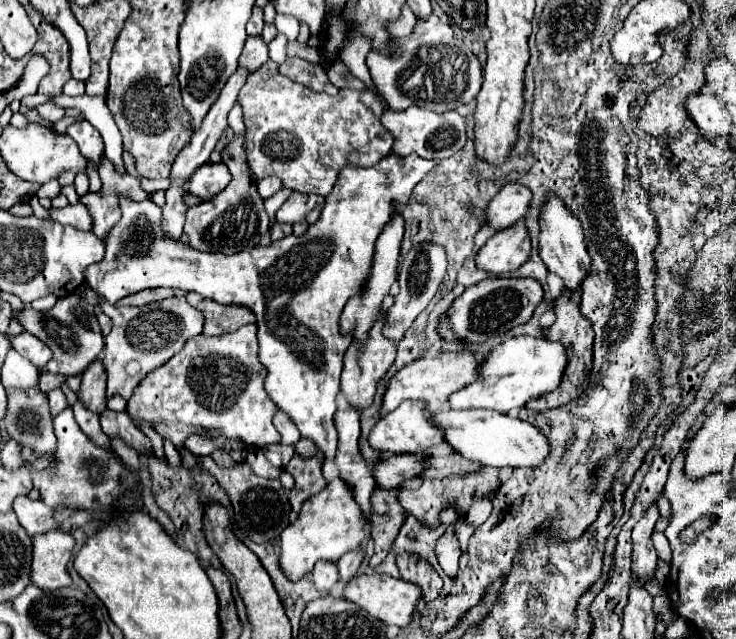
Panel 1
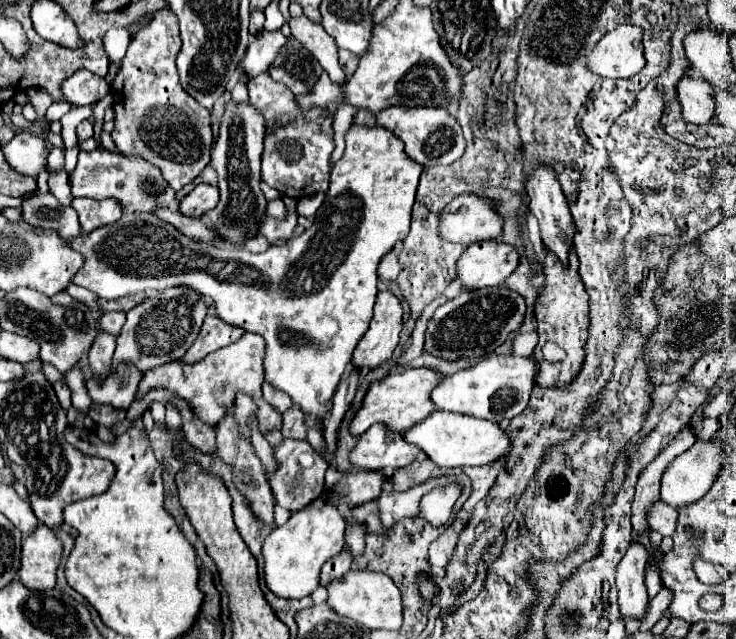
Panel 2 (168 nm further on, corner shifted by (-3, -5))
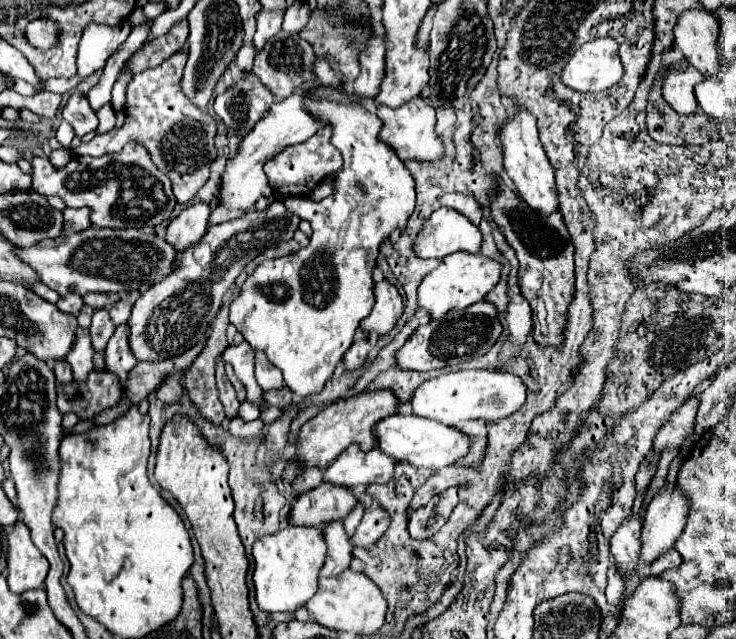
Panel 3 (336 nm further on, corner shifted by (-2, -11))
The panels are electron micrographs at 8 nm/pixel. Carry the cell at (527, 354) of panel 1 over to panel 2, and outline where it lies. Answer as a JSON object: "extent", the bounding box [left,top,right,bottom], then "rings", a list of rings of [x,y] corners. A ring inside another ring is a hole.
{"extent":[432,354,536,426],"rings":[[[492,354],[488,358],[482,358],[476,366],[470,366],[452,376],[446,376],[432,390],[432,400],[438,410],[486,418],[486,420],[498,422],[500,426],[506,426],[514,416],[518,416],[526,408],[528,396],[534,384],[536,384],[536,358],[534,356]]]}

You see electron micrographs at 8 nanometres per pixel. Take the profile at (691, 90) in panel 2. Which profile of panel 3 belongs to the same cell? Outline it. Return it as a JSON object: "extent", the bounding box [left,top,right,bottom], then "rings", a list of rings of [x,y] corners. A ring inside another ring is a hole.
{"extent":[661,60,703,114],"rings":[[[681,60],[665,70],[665,80],[661,94],[665,102],[679,114],[697,112],[697,100],[693,94],[693,86],[703,80],[703,74],[691,66],[687,60]]]}

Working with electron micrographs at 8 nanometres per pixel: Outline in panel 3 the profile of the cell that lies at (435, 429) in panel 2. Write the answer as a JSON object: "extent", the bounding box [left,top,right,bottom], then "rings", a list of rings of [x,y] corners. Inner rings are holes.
{"extent":[375,414,469,470],"rings":[[[393,414],[383,418],[379,424],[375,424],[375,448],[379,448],[383,454],[391,456],[397,462],[407,462],[415,468],[427,468],[427,470],[439,470],[449,464],[455,464],[469,452],[469,438],[459,432],[457,428],[439,424],[435,420],[427,420],[413,414]]]}

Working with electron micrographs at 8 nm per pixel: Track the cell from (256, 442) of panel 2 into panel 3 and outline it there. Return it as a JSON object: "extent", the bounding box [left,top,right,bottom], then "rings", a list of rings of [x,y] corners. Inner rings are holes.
{"extent":[239,400,259,420],"rings":[[[245,400],[245,402],[241,402],[239,416],[243,416],[243,420],[255,420],[255,418],[259,418],[259,408],[255,408],[255,404]]]}

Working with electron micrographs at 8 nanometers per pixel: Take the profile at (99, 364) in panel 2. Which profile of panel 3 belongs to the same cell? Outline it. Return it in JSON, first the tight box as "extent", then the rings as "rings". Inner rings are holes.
{"extent":[89,308,115,350],"rings":[[[107,308],[95,310],[93,322],[91,322],[91,328],[89,328],[89,334],[91,334],[91,340],[93,340],[93,348],[95,350],[105,350],[107,340],[113,336],[113,330],[115,330],[115,324],[111,322],[111,316],[109,316]]]}

